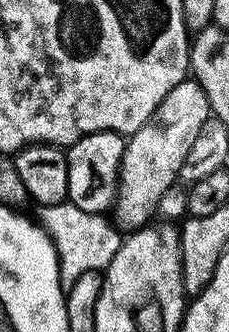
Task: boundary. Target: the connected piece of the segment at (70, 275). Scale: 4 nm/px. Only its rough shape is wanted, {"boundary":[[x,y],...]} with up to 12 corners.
{"boundary":[[72,201],[43,205],[36,219],[59,255],[67,293],[103,272],[123,241],[103,214]]}

